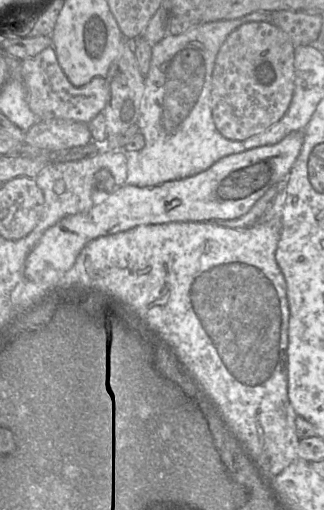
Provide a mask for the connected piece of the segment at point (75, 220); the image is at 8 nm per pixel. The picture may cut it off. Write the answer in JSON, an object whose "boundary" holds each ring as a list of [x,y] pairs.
{"boundary":[[[299,130],[290,133],[276,144],[223,157],[207,170],[191,177],[168,181],[154,187],[137,187],[129,184],[117,187],[110,196],[95,204],[88,212],[67,216],[48,228],[26,259],[25,276],[33,283],[57,284],[60,277],[73,267],[78,255],[90,241],[127,231],[136,226],[170,222],[221,221],[244,216],[272,186],[288,176],[299,156],[303,141],[304,130]]]}

